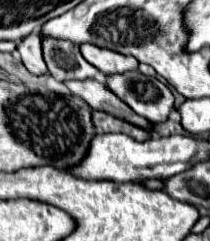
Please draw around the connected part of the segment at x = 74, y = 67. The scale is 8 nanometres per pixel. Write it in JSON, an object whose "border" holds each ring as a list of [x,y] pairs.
{"border":[[[42,38],[42,50],[44,50],[44,60],[48,64],[50,74],[58,80],[58,82],[66,82],[66,80],[100,80],[104,82],[104,74],[90,66],[90,62],[84,60],[82,52],[78,46],[74,46],[72,42],[66,40],[44,40]]]}

